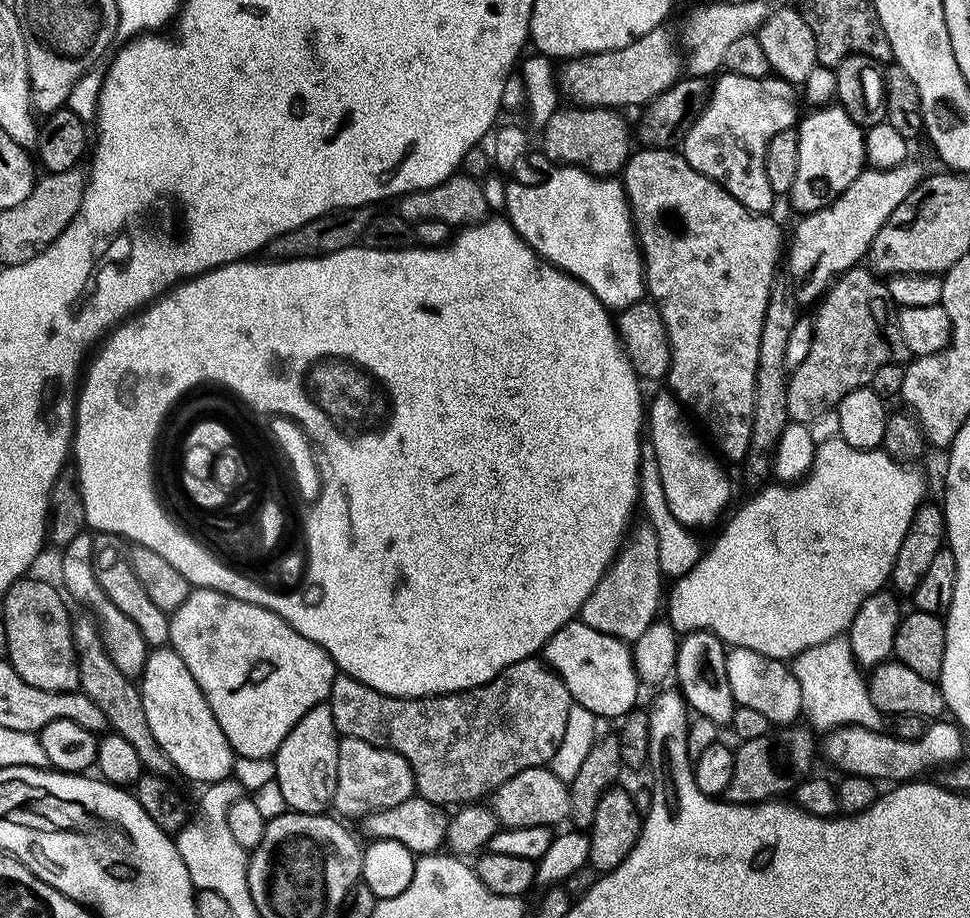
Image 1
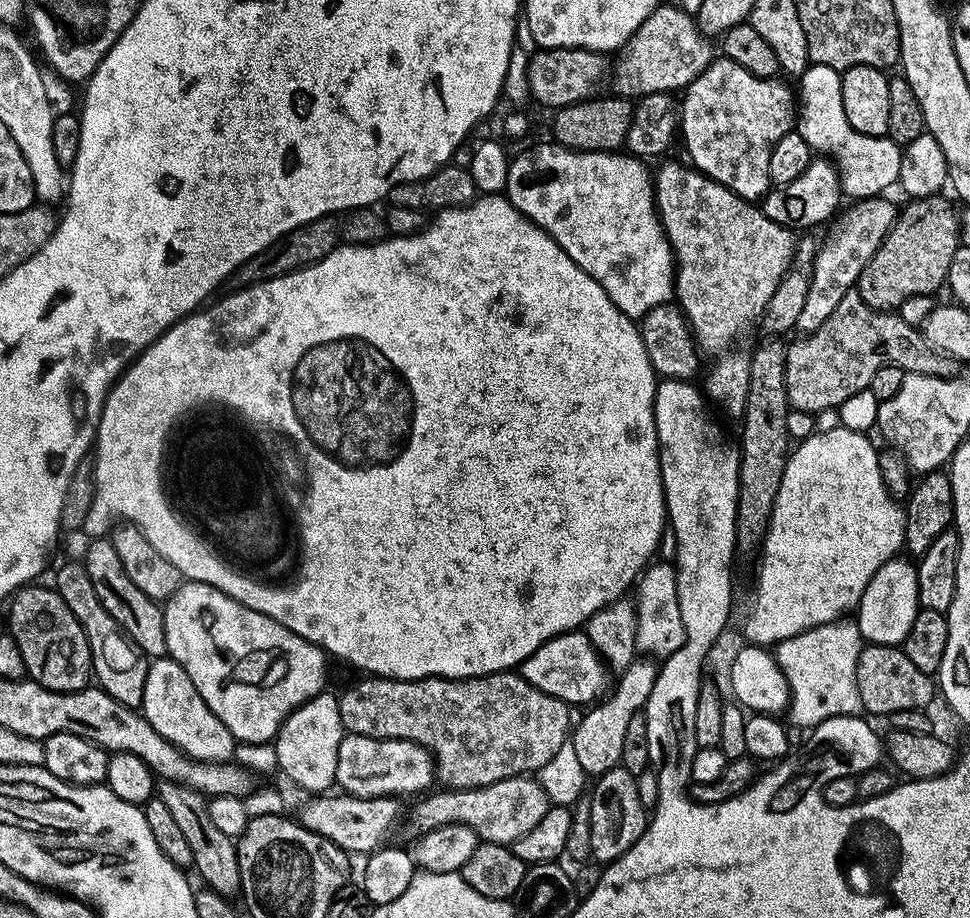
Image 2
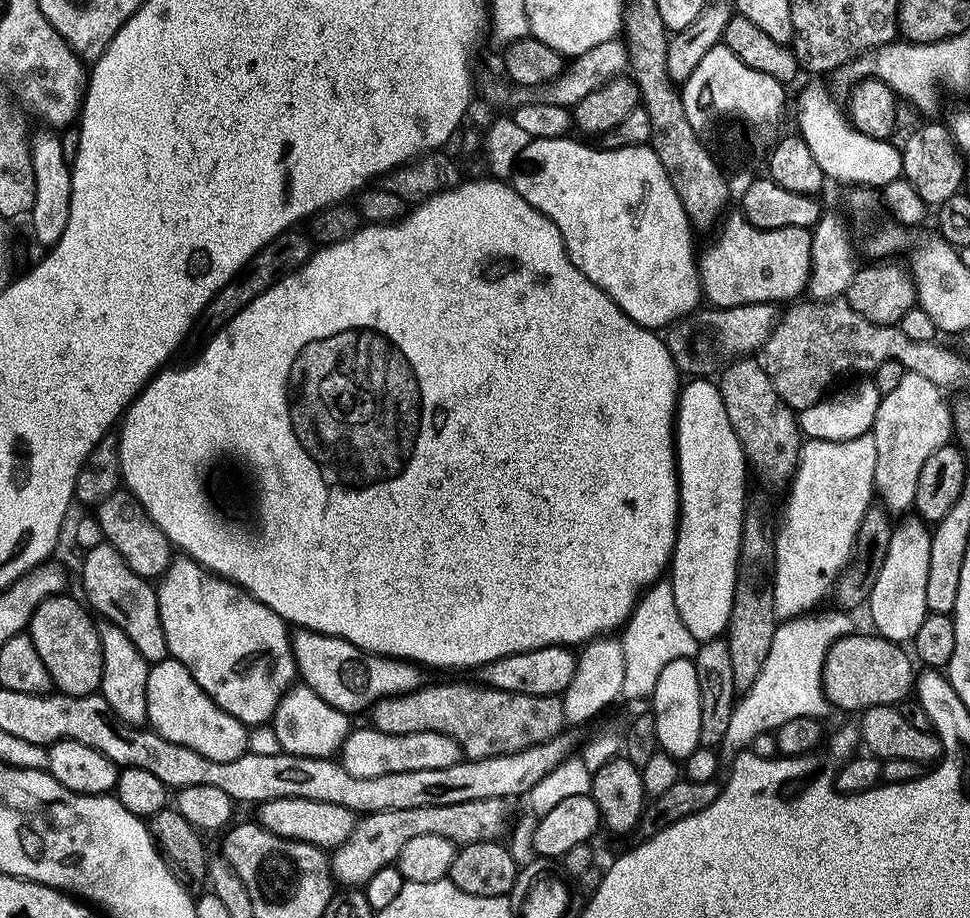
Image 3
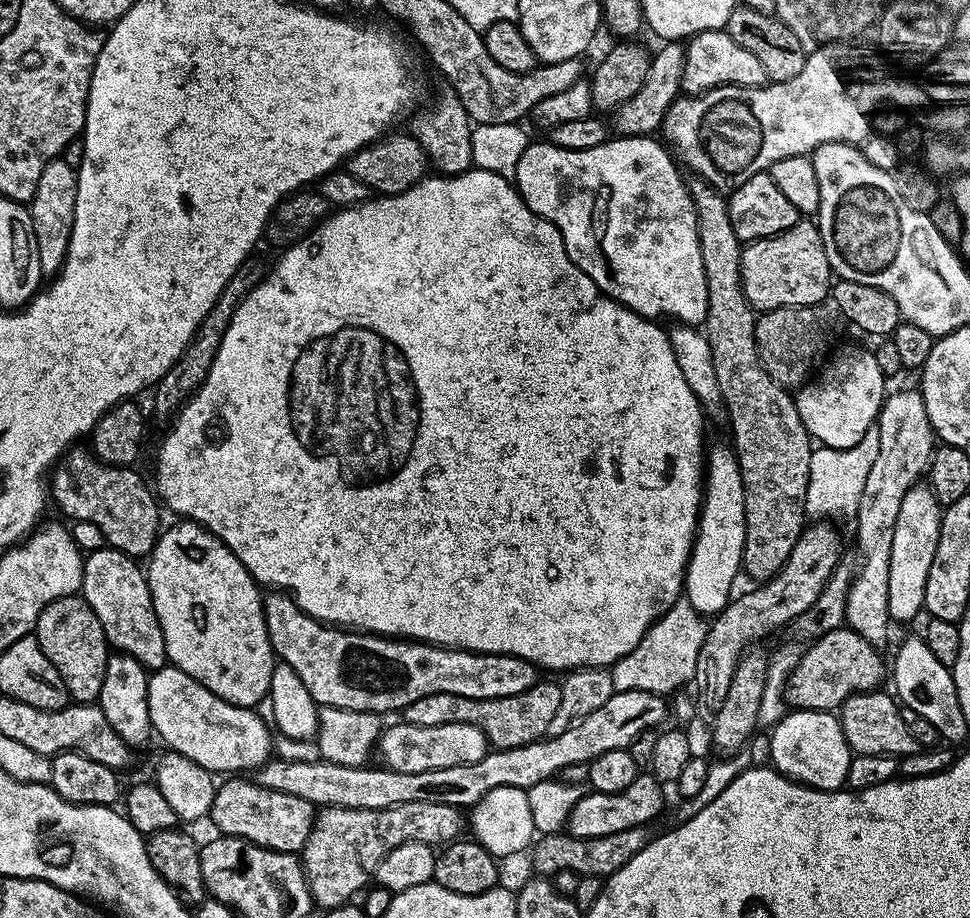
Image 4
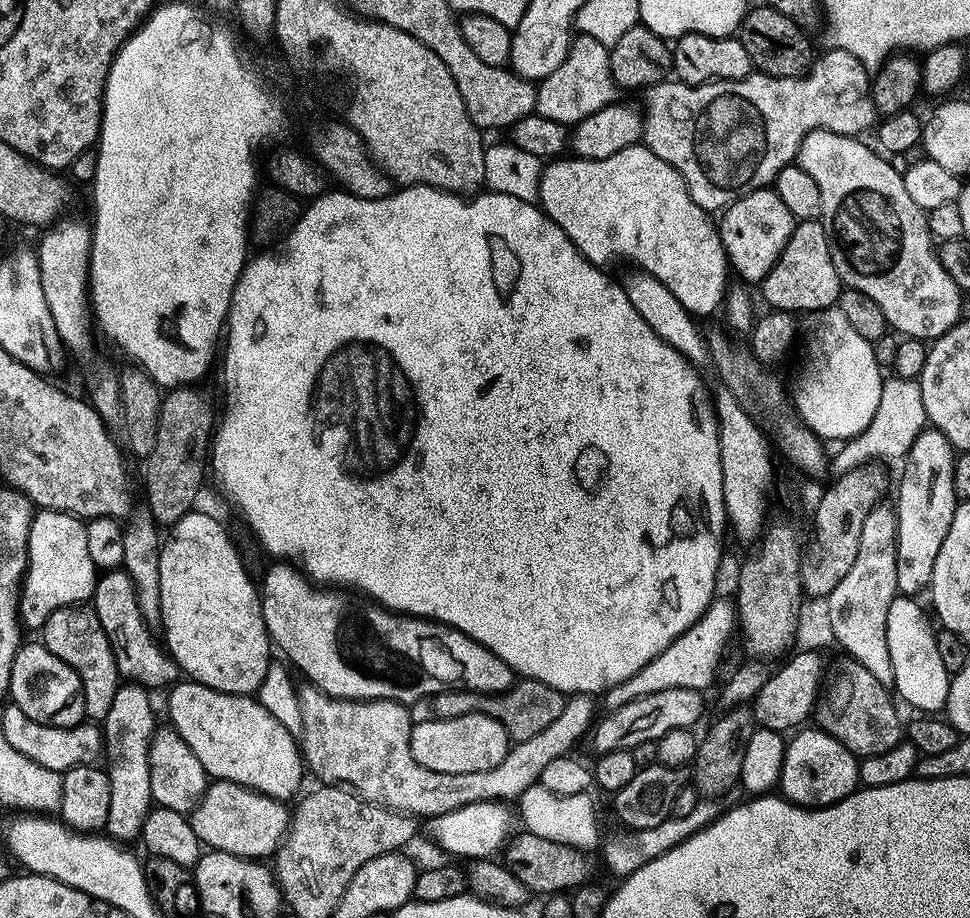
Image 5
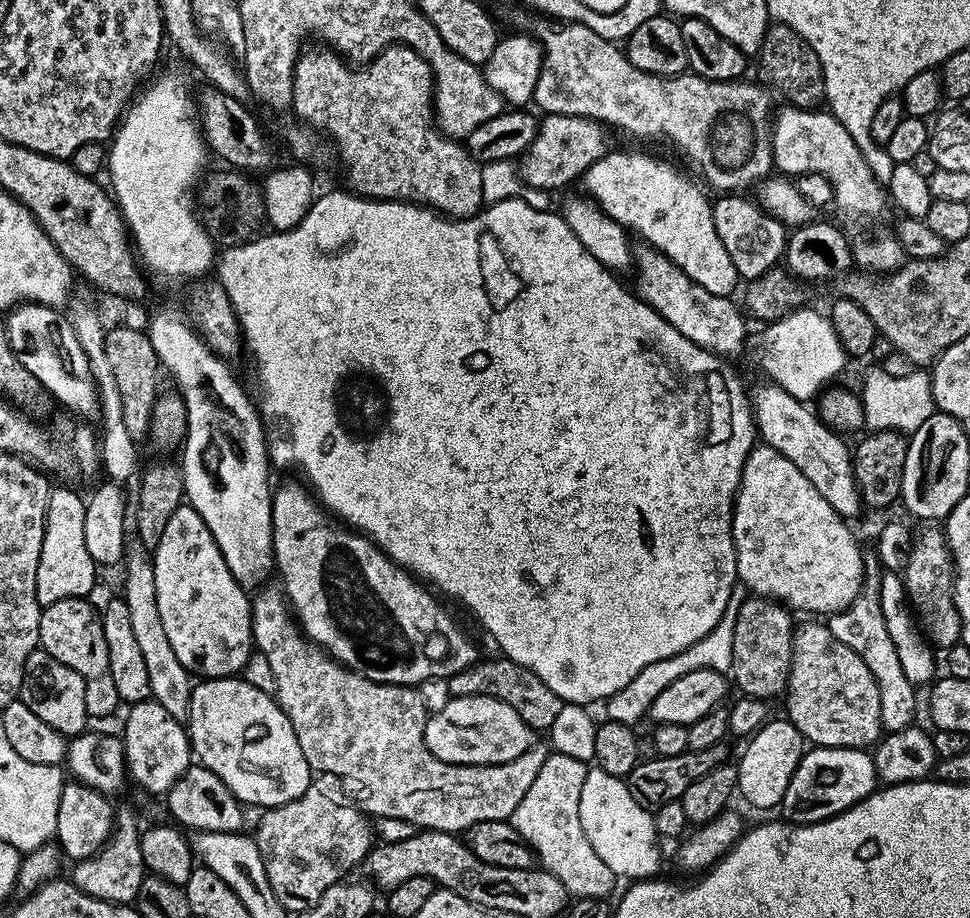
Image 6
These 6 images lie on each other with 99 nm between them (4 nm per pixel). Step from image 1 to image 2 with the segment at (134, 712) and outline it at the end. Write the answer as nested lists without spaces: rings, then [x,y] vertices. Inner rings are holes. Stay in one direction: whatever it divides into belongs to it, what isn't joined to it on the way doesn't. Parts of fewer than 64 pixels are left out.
[[[163,779],[157,783],[155,795],[162,802],[166,802],[170,815],[176,819],[177,825],[181,828],[182,835],[190,846],[192,868],[204,879],[203,883],[216,892],[239,893],[240,871],[236,857],[236,840],[222,834],[222,830],[218,830],[218,826],[214,826],[206,797],[200,792],[190,790],[184,784],[175,784],[173,780]]]

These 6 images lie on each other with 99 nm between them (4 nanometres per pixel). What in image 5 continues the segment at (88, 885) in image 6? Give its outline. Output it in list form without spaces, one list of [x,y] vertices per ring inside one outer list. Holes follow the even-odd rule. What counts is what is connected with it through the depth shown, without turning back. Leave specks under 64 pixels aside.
[[[131,682],[121,683],[114,694],[114,702],[110,702],[110,710],[102,718],[102,752],[108,756],[106,771],[110,778],[110,806],[108,817],[103,826],[103,831],[117,842],[128,842],[141,835],[144,830],[144,819],[154,807],[152,791],[150,790],[150,764],[148,762],[148,747],[152,744],[152,733],[158,721],[152,717],[152,700],[149,689]]]

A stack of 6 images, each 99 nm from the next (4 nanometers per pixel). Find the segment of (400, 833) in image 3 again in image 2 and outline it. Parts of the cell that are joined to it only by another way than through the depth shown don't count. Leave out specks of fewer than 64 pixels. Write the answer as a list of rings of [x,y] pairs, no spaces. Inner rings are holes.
[[[531,775],[511,776],[494,782],[485,788],[453,788],[451,790],[432,790],[416,804],[412,812],[412,824],[421,833],[442,826],[461,824],[470,826],[485,844],[512,845],[515,840],[527,834],[542,818],[546,818],[550,801],[546,790],[542,790],[539,779]]]

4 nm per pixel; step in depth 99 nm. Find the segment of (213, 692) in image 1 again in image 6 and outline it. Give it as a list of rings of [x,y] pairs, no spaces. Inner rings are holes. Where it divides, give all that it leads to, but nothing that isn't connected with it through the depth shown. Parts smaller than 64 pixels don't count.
[[[182,506],[174,510],[170,522],[166,522],[162,538],[156,543],[151,561],[163,629],[185,670],[193,677],[210,680],[220,680],[224,676],[235,677],[243,673],[246,662],[254,651],[252,601],[246,589],[234,582],[234,574],[230,574],[230,566],[226,566],[222,550],[218,550],[218,542],[214,542],[214,534],[210,534],[206,522],[202,522],[193,508]]]

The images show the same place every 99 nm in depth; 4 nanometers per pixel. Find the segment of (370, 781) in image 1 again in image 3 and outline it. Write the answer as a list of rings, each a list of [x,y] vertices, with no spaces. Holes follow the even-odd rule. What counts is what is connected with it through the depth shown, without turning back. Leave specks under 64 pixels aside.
[[[365,726],[357,730],[349,731],[338,751],[338,762],[346,769],[347,773],[354,774],[354,778],[378,778],[378,774],[402,774],[406,770],[442,770],[442,766],[454,766],[462,758],[460,747],[448,736],[441,732],[415,732],[414,734],[386,734],[377,728]]]

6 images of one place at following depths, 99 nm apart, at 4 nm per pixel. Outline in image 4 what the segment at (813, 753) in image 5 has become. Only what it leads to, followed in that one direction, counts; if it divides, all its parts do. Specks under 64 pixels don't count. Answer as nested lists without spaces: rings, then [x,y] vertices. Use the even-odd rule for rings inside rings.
[[[793,709],[773,725],[769,761],[776,771],[804,787],[839,791],[846,783],[854,754],[845,740],[839,717],[833,712]]]

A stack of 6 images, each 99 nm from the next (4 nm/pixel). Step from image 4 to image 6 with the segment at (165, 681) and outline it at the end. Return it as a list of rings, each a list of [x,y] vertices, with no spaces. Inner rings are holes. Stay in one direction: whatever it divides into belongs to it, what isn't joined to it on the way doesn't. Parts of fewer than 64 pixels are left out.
[[[224,676],[220,680],[201,679],[192,690],[186,727],[195,759],[218,774],[218,778],[222,778],[222,782],[236,795],[241,805],[257,804],[260,810],[276,808],[313,787],[314,773],[306,762],[306,754],[302,754],[302,746],[298,746],[290,718],[286,718],[280,705],[269,693],[250,686],[250,682],[242,678]]]

